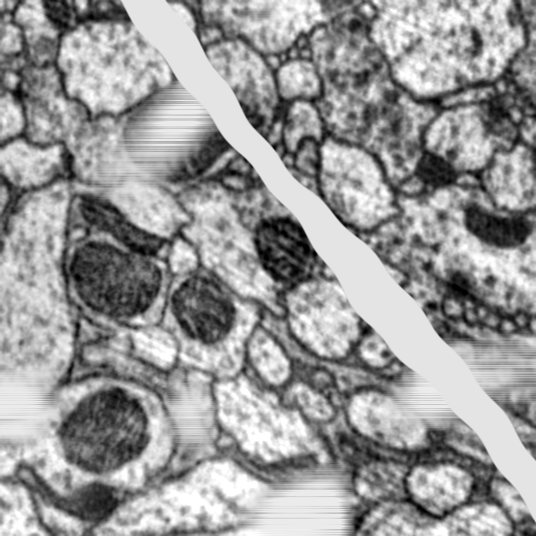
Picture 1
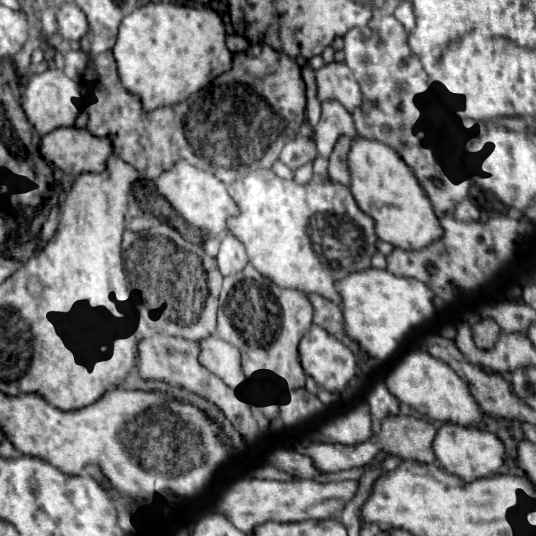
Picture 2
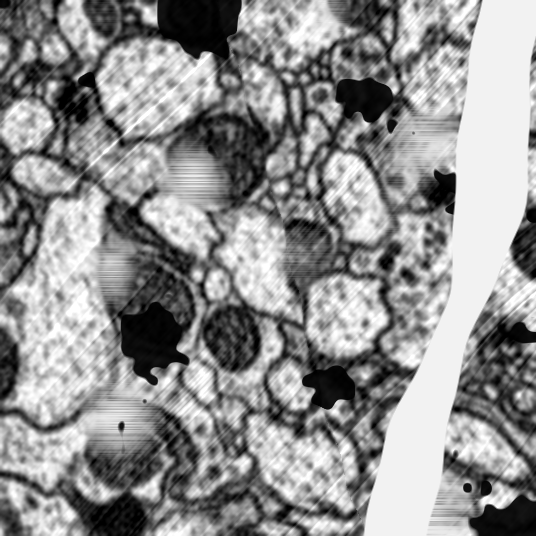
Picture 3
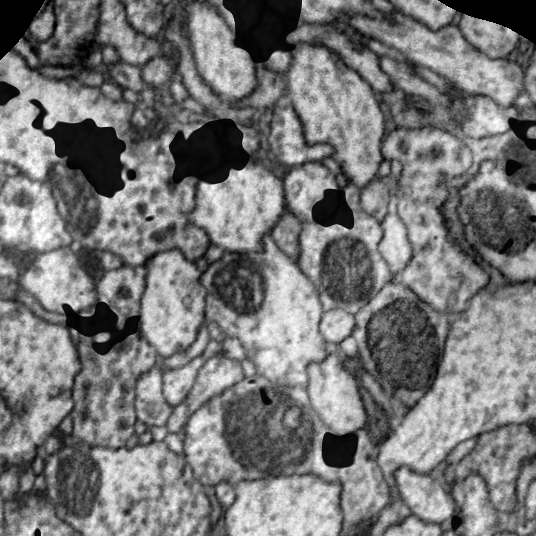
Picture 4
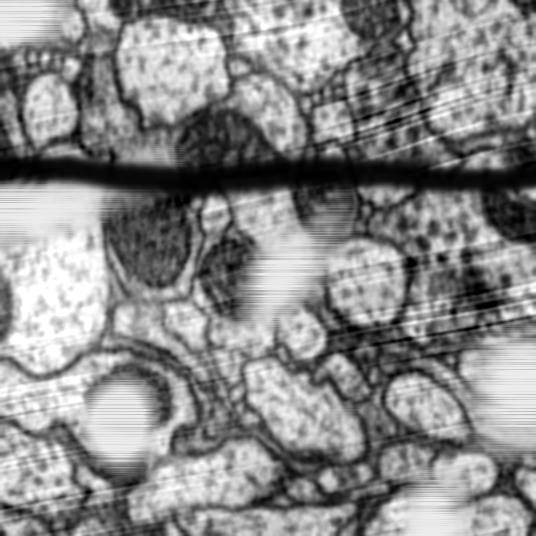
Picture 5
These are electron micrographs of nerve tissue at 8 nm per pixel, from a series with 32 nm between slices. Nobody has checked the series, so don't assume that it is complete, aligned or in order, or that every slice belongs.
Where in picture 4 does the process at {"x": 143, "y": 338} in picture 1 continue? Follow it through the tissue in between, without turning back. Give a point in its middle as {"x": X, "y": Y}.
{"x": 394, "y": 246}

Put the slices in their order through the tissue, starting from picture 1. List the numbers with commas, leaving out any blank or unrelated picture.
1, 5, 2, 3, 4

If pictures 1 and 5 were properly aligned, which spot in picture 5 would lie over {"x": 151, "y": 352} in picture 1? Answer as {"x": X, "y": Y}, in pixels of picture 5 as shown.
{"x": 179, "y": 328}

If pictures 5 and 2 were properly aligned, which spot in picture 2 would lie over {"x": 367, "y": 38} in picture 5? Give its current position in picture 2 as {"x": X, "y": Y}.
{"x": 366, "y": 8}

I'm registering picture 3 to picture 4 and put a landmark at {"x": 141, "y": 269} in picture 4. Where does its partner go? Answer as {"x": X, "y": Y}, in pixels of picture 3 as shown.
{"x": 391, "y": 211}

